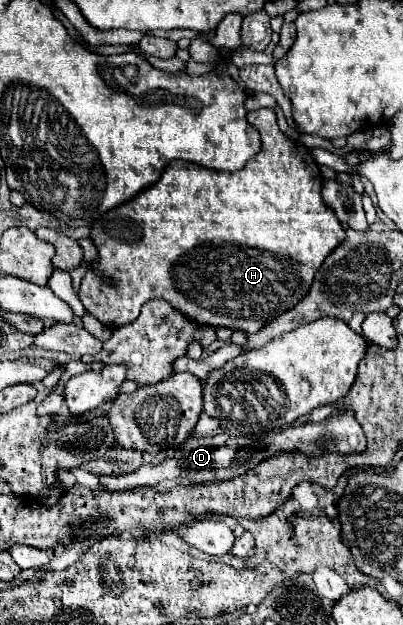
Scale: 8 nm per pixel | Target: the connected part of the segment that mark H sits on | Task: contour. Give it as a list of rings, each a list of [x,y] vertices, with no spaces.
[[[262,107],[256,111],[248,113],[248,123],[252,127],[258,129],[260,137],[262,137],[262,149],[260,153],[256,153],[252,159],[248,159],[248,163],[234,173],[228,171],[216,171],[216,169],[208,169],[196,163],[188,163],[188,161],[170,161],[160,179],[146,187],[144,191],[140,191],[136,197],[132,197],[130,201],[122,203],[116,209],[106,211],[104,215],[100,215],[98,219],[92,221],[90,225],[90,237],[98,249],[98,259],[94,259],[88,267],[86,267],[86,275],[80,283],[80,291],[78,297],[84,305],[84,309],[94,315],[98,321],[102,321],[108,327],[120,327],[126,325],[130,321],[134,321],[140,315],[140,307],[146,301],[152,299],[166,299],[176,311],[180,311],[182,315],[186,315],[190,321],[198,323],[198,325],[206,325],[206,327],[228,327],[234,331],[244,331],[244,333],[256,333],[258,329],[262,329],[266,323],[270,323],[270,319],[276,319],[278,315],[282,315],[284,311],[288,311],[290,307],[294,307],[310,289],[310,283],[314,279],[314,273],[318,271],[318,267],[322,265],[322,261],[326,259],[326,255],[338,247],[338,243],[342,243],[344,229],[340,225],[340,221],[336,219],[334,211],[330,207],[326,207],[326,203],[322,201],[320,195],[320,187],[322,187],[322,175],[318,169],[318,163],[314,161],[314,157],[310,155],[308,147],[302,145],[300,141],[290,141],[276,123],[276,113],[270,107]]]

